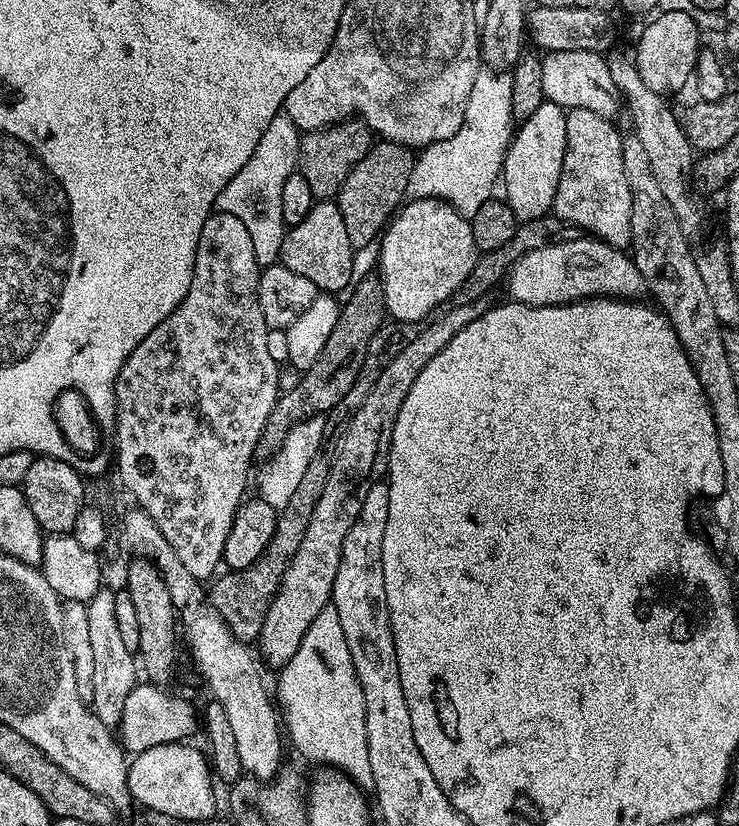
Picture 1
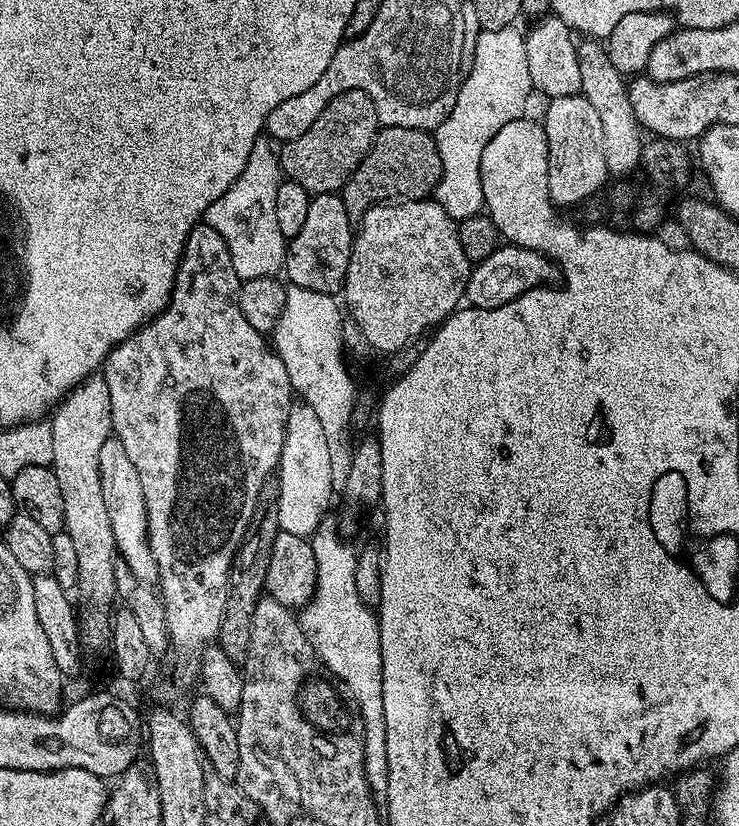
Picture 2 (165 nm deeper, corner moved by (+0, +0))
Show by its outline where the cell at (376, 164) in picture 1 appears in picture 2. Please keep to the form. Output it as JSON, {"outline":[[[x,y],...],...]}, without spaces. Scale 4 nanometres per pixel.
{"outline":[[[406,126],[381,127],[362,162],[350,174],[342,189],[346,214],[359,221],[375,204],[402,200],[426,200],[435,193],[442,174],[442,158],[438,154],[436,137],[428,130]]]}

